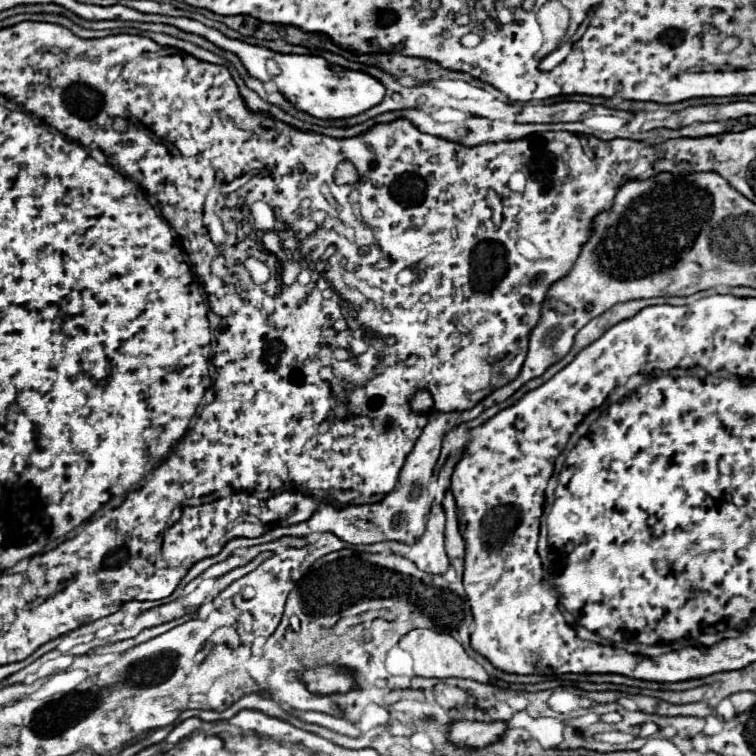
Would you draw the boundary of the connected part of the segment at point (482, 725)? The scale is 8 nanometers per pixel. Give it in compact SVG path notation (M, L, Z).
M455 722L449 726L449 736L459 746L471 746L471 748L483 748L495 740L507 730L505 722Z

